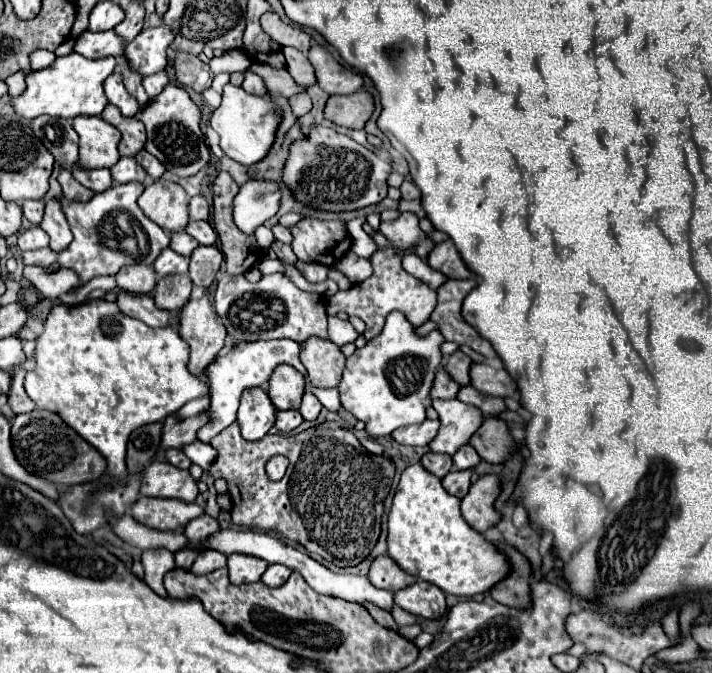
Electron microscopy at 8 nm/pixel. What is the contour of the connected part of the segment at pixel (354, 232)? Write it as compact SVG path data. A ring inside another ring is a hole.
M357 218L357 220L347 222L347 230L349 230L349 234L351 234L351 250L353 250L357 256L369 258L369 256L375 252L377 246L375 246L373 240L369 238L369 234L363 232L361 224L363 224L363 218Z

